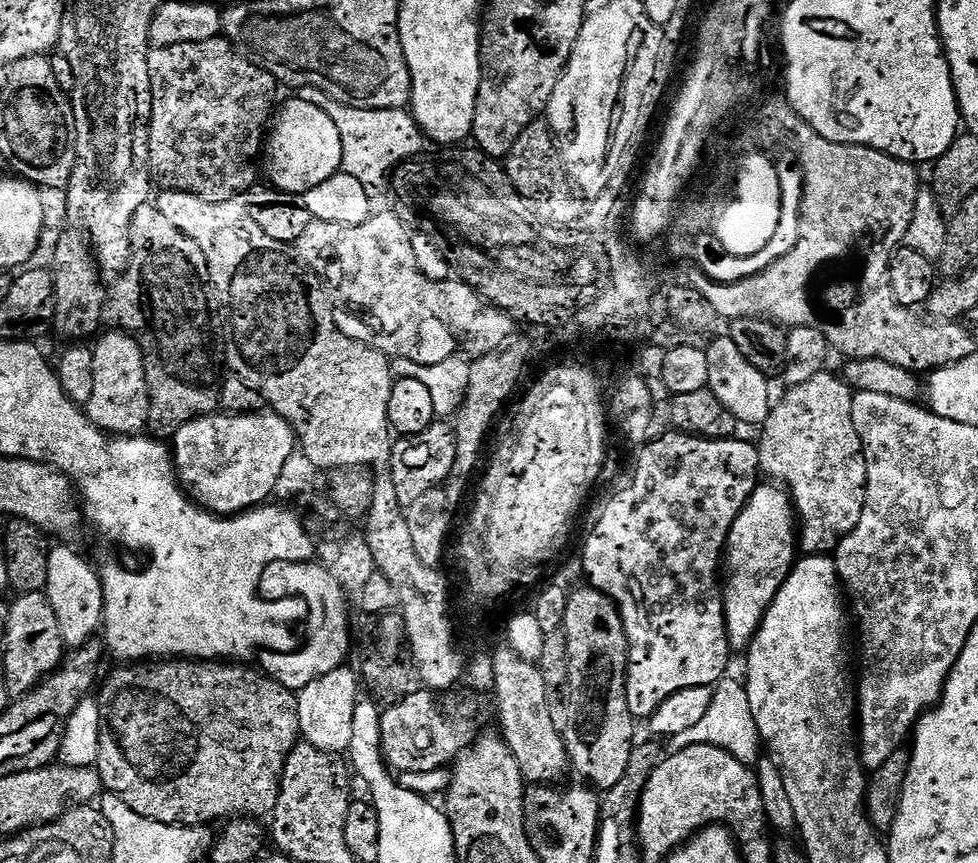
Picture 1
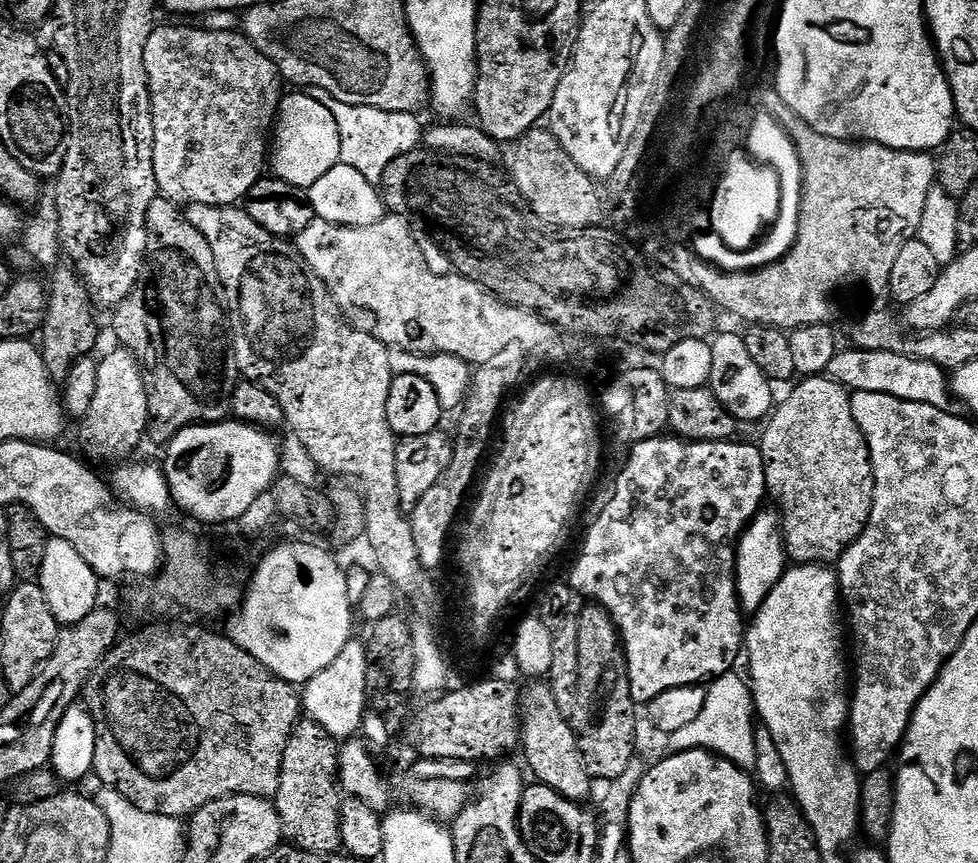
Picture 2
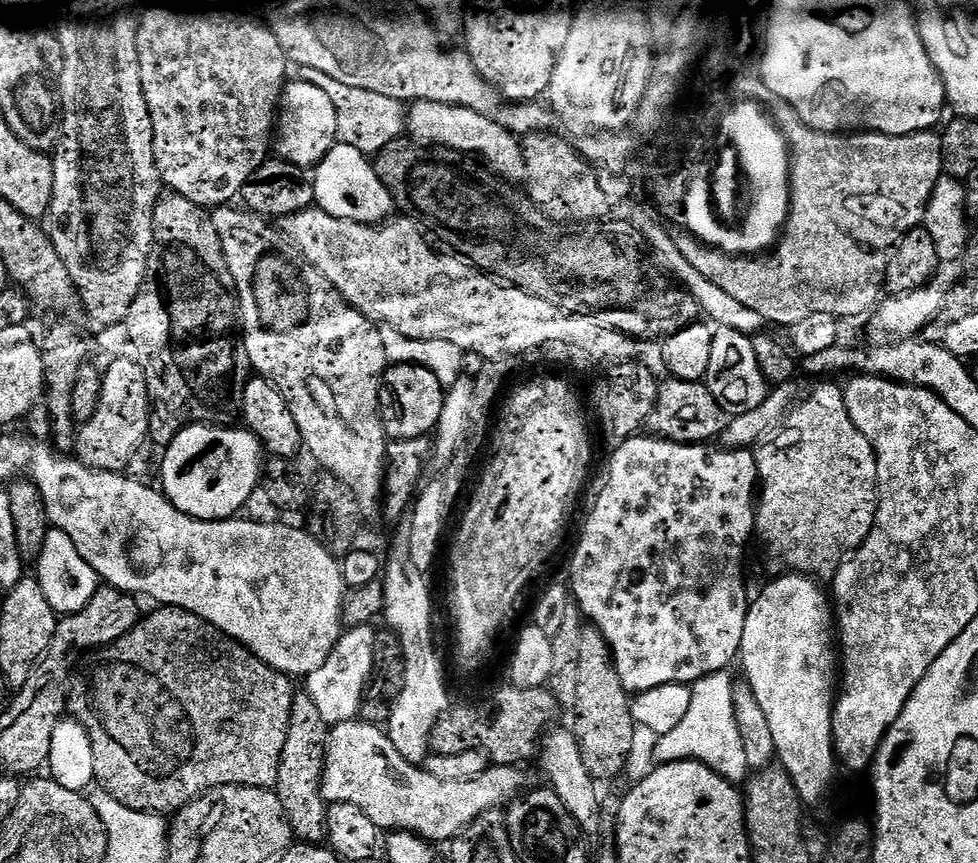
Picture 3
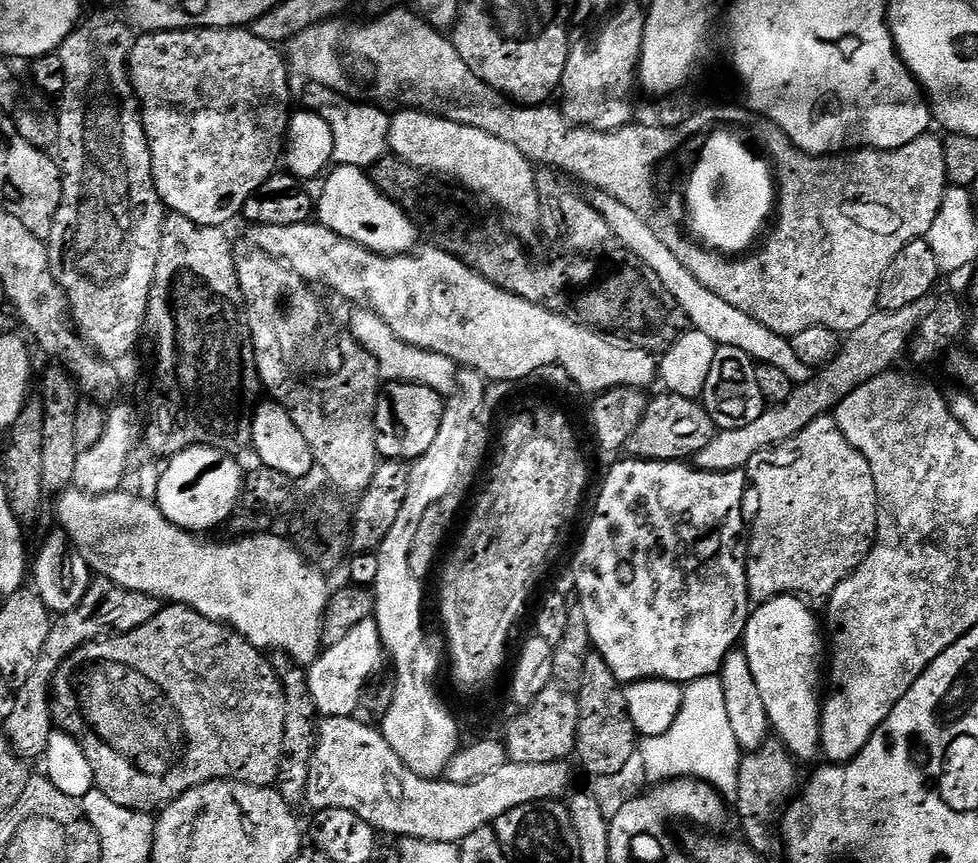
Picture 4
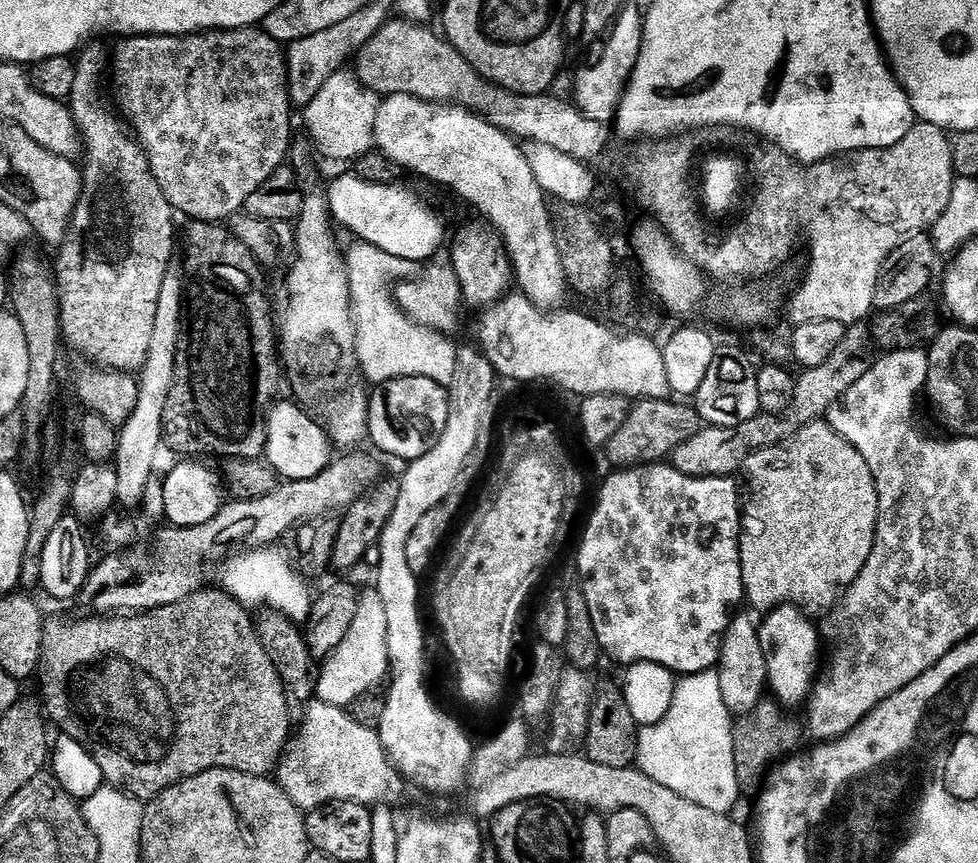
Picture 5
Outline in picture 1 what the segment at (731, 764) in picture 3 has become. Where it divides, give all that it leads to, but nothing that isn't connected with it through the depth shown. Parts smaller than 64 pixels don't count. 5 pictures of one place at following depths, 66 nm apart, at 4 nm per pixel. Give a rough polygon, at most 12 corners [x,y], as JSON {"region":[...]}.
{"region":[[741,681],[715,685],[706,718],[671,737],[676,750],[718,746],[759,765],[762,741]]}

